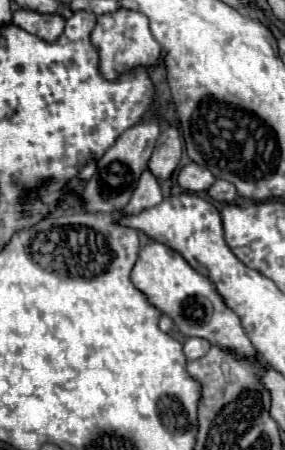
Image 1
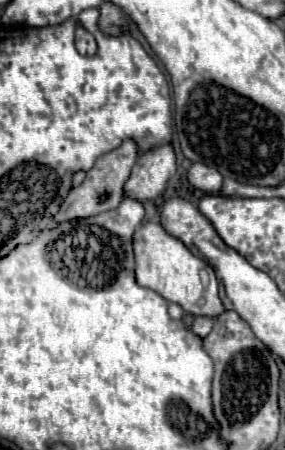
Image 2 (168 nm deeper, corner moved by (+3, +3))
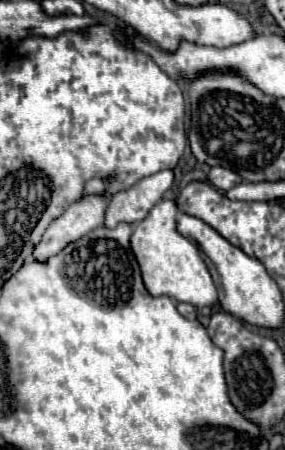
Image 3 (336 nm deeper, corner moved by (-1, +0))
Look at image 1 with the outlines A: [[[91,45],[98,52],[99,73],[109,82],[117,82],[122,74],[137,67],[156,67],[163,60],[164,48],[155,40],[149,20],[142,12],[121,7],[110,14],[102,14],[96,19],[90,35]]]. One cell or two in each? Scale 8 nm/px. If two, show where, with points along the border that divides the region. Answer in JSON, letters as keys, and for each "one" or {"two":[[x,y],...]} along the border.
{"A":"one"}

